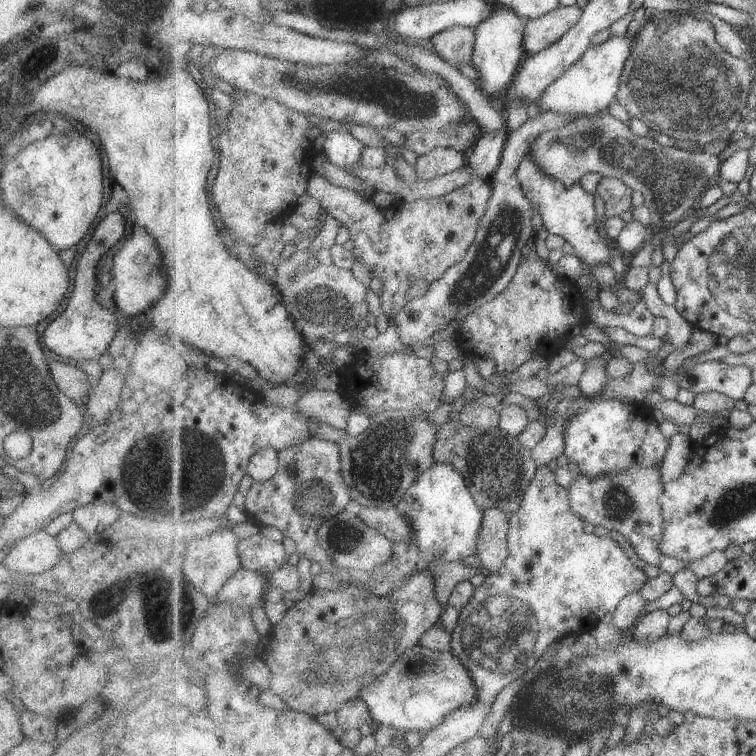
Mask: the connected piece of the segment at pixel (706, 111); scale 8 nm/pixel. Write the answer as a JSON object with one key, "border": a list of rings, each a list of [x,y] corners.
{"border":[[[685,10],[656,11],[654,18],[636,36],[634,50],[622,74],[617,100],[633,118],[639,118],[649,128],[704,145],[728,140],[735,130],[742,128],[747,96],[754,78],[749,62],[731,56],[721,48],[717,32],[709,20],[695,18]]]}

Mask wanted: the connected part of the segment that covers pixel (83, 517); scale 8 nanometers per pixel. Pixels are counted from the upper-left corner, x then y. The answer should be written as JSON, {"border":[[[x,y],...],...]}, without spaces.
{"border":[[[86,504],[72,510],[72,521],[88,536],[103,532],[120,515],[120,510],[112,504]]]}

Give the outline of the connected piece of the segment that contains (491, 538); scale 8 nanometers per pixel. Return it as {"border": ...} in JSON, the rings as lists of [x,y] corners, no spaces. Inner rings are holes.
{"border":[[[497,507],[487,509],[485,513],[477,556],[481,559],[482,566],[493,574],[505,564],[510,555],[508,534],[511,515]]]}

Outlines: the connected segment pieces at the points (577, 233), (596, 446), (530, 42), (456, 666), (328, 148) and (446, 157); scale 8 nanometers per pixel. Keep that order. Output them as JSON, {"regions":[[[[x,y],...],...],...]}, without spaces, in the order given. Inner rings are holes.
{"regions":[[[[529,152],[518,168],[518,177],[527,198],[536,207],[543,220],[543,224],[551,234],[562,236],[569,242],[577,256],[589,266],[606,265],[611,260],[609,243],[597,232],[597,214],[595,214],[595,196],[590,194],[576,182],[572,187],[564,185],[557,179],[550,177],[534,162]]],[[[583,396],[588,406],[568,420],[566,428],[566,451],[568,460],[577,464],[581,474],[598,477],[613,471],[626,471],[629,467],[661,466],[671,438],[667,438],[653,416],[647,403],[627,404],[618,400],[595,400]]],[[[577,5],[572,7],[557,7],[544,14],[541,18],[527,21],[523,46],[527,55],[540,53],[549,48],[566,34],[581,20],[584,8]]],[[[420,644],[407,649],[397,662],[367,685],[361,698],[369,705],[372,724],[387,724],[397,732],[408,730],[423,734],[445,722],[446,716],[478,698],[476,682],[470,670],[451,651],[434,651]]],[[[333,130],[324,133],[322,151],[331,164],[346,170],[360,164],[360,158],[364,148],[362,141],[352,136],[349,132]]],[[[437,147],[421,155],[415,164],[415,175],[421,181],[430,181],[461,169],[467,164],[468,153],[451,147]]]]}

